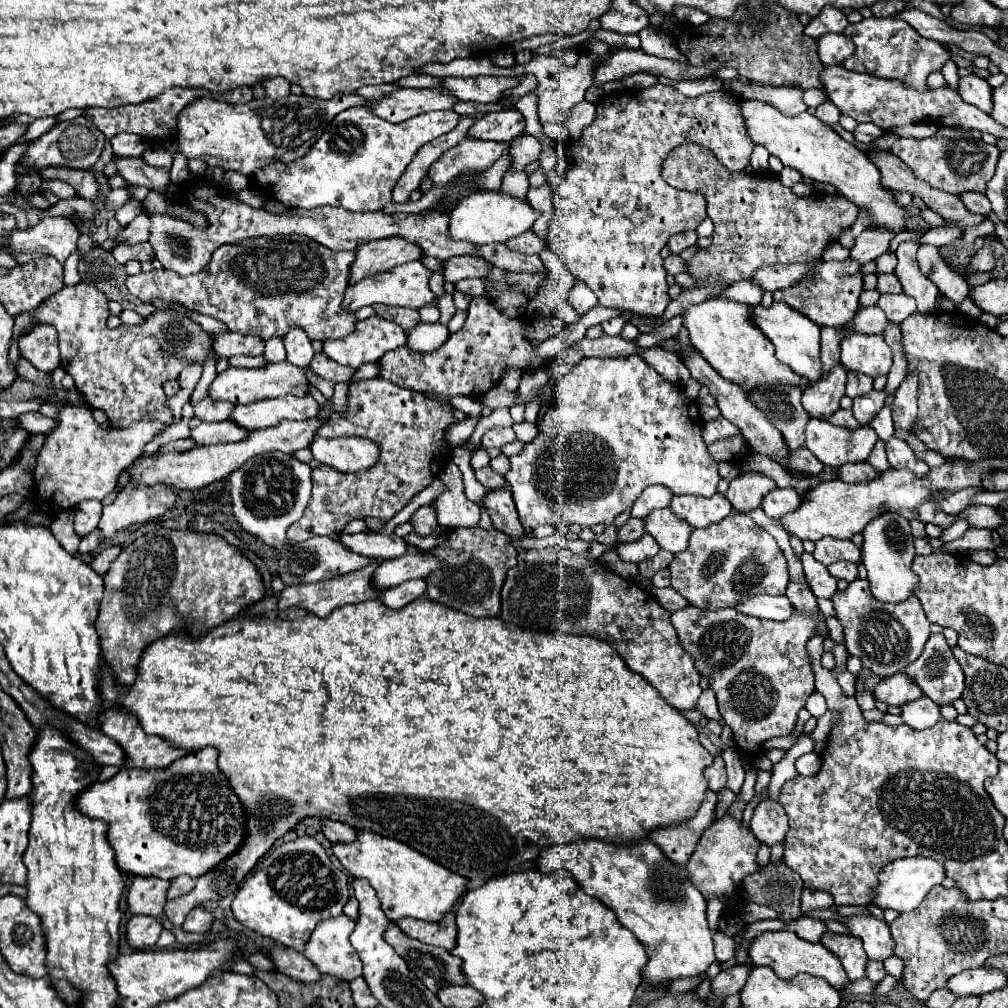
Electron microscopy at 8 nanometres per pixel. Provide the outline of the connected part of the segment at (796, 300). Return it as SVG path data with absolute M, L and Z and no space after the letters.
M852 259L846 261L822 261L816 265L812 277L800 281L794 287L774 291L774 299L788 303L792 309L806 315L816 325L830 325L830 327L844 327L858 309L858 297L862 291L862 273L860 265Z

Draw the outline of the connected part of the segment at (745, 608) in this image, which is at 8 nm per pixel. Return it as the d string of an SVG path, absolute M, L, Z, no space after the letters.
M766 595L750 597L750 599L744 599L736 609L744 615L774 619L774 621L786 621L794 613L792 603L788 603L784 595L782 597L766 597Z

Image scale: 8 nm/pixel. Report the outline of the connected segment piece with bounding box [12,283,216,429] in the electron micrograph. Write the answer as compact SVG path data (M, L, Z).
M78 283L78 285L64 285L58 295L52 295L46 299L46 303L40 303L36 311L24 311L24 315L16 317L14 335L12 341L18 341L26 327L36 323L48 323L54 325L60 335L60 353L62 353L62 369L74 377L74 383L78 391L84 395L86 403L94 409L102 409L108 417L110 427L124 429L142 417L158 419L162 423L172 423L172 411L166 405L166 397L162 391L164 381L178 379L180 371L188 363L200 363L204 365L208 357L216 361L216 353L212 351L212 337L208 331L204 331L196 321L192 321L188 315L176 309L156 309L152 315L144 319L142 325L120 325L118 329L108 329L108 300L102 291L98 291L92 285Z

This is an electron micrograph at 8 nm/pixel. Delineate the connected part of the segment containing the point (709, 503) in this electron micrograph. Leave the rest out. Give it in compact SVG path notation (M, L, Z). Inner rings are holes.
M722 493L712 497L696 497L696 495L678 495L670 505L672 513L680 519L688 521L694 529L708 527L712 523L720 523L728 513L732 513L732 505Z

